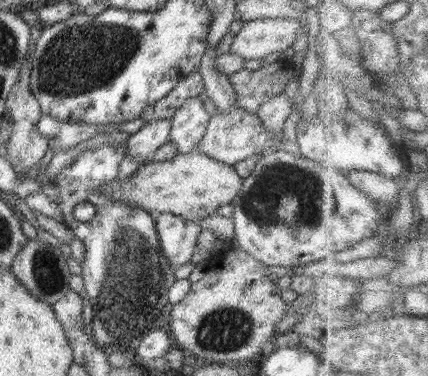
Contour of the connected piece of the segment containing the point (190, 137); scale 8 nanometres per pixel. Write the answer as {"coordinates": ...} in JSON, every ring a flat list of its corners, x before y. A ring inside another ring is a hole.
{"coordinates":[[196,97,188,98,171,118,171,131,169,141,176,144,176,154,186,155,194,150,199,150,198,142,202,140,210,115,205,109,203,101]]}

